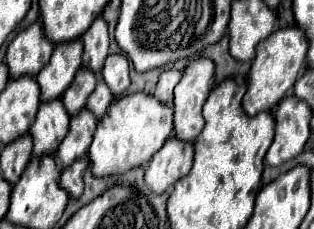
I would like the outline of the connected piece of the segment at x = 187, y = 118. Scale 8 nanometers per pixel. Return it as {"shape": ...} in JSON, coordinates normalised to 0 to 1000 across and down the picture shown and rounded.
{"shape":[[[662,253],[605,271],[554,384],[554,576],[567,611],[618,620],[650,559],[643,454],[682,376],[688,279]]]}

